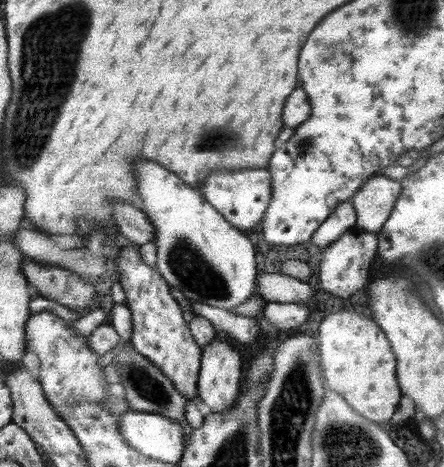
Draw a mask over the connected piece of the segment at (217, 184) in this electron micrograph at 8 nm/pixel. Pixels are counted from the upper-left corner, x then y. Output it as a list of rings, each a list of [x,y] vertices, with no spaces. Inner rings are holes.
[[[244,168],[241,170],[218,170],[210,173],[200,186],[206,201],[216,208],[216,211],[235,228],[240,231],[248,231],[262,224],[264,212],[270,202],[270,192],[272,192],[272,179],[267,168]]]

